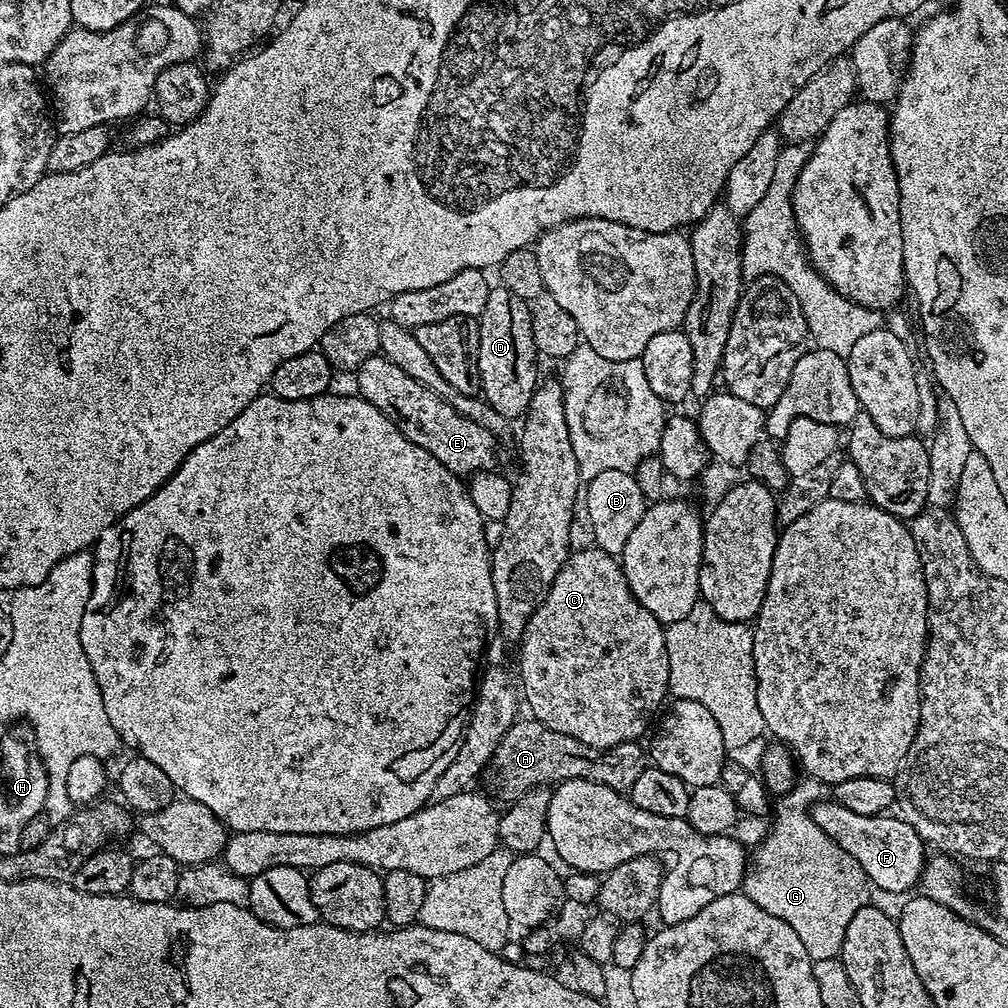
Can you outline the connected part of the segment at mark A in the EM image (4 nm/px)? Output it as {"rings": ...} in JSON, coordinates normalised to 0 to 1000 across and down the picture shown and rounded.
{"rings":[[[529,712],[513,713],[511,718],[502,724],[498,736],[490,744],[486,767],[488,766],[488,778],[501,790],[501,795],[511,796],[515,790],[522,788],[522,784],[537,780],[551,780],[560,774],[584,774],[593,776],[597,780],[605,780],[610,786],[626,787],[629,775],[633,768],[641,760],[641,742],[638,737],[632,735],[617,736],[616,739],[605,740],[604,742],[590,742],[575,736],[573,732],[563,731],[562,728],[551,727],[538,716]]]}

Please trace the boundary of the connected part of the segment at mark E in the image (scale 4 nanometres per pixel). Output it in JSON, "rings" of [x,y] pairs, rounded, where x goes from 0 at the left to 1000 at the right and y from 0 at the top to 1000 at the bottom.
{"rings":[[[380,351],[363,355],[363,359],[359,359],[359,363],[353,365],[351,376],[357,384],[354,385],[356,392],[360,393],[363,399],[375,403],[375,407],[379,407],[379,411],[383,411],[383,415],[387,415],[387,419],[391,419],[395,427],[399,427],[399,431],[403,431],[403,435],[411,438],[411,442],[419,442],[419,446],[427,446],[427,450],[431,450],[431,454],[435,454],[435,458],[438,458],[438,462],[442,462],[442,466],[446,466],[451,472],[464,474],[489,463],[488,459],[492,456],[492,433],[484,426],[485,422],[475,421],[454,411],[450,403],[446,403],[438,393],[431,391],[431,387],[419,383],[415,375],[407,375],[403,367],[391,363],[391,359],[387,359]]]}

